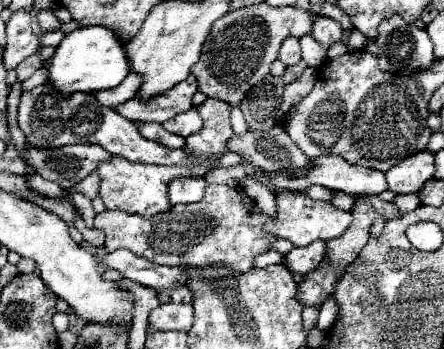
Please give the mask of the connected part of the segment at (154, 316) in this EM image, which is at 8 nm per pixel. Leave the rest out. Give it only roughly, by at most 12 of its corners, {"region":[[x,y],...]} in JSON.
{"region":[[162,304],[150,312],[152,332],[188,332],[190,304]]}

